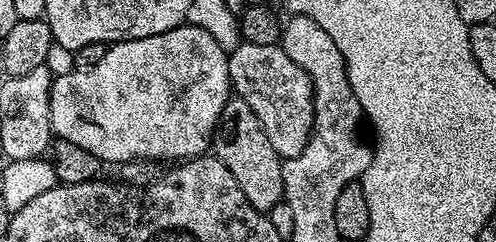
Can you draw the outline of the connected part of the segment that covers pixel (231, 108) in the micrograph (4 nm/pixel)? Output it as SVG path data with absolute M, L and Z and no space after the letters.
M232 96L225 103L225 111L221 111L221 119L215 127L213 153L237 179L237 187L245 191L245 199L260 211L270 211L274 205L283 201L283 162L284 158L273 151L273 143L261 131L261 123L257 123L257 115L253 115L249 103L245 99Z

